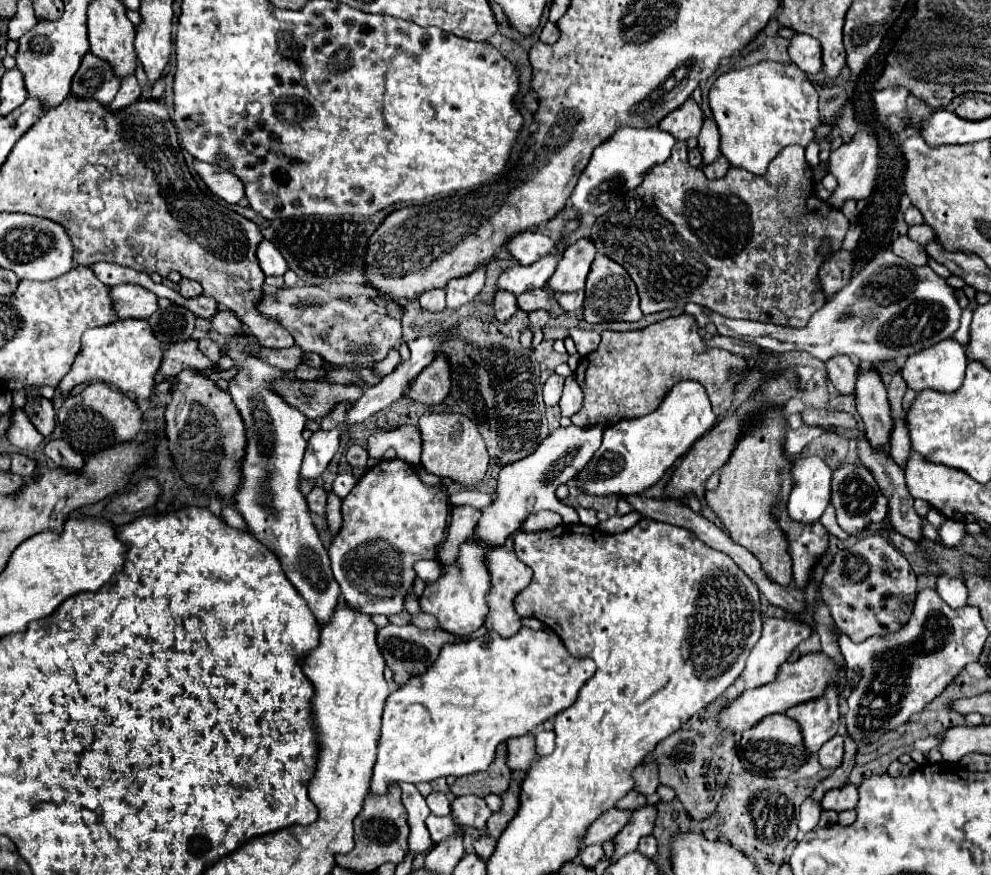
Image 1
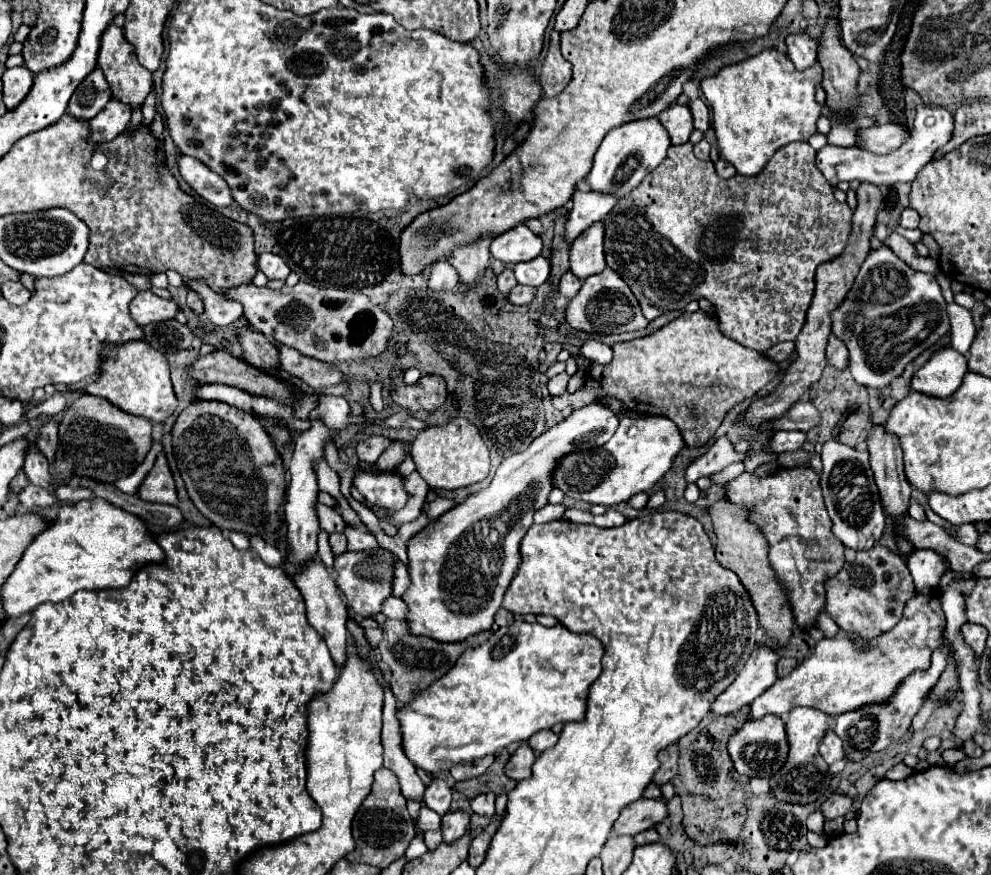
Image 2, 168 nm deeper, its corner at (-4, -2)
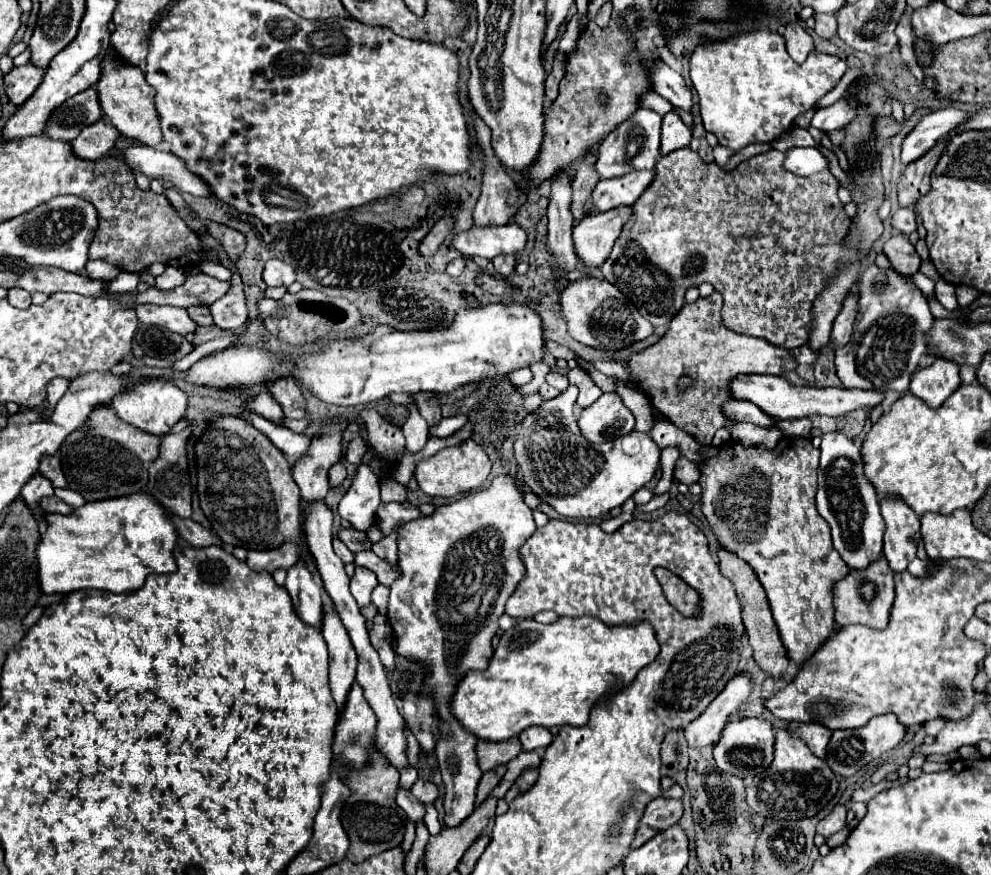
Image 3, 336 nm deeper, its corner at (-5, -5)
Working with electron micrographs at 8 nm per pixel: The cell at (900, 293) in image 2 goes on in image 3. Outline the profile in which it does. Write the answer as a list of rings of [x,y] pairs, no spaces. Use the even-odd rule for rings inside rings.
[[[868,265],[860,275],[860,309],[854,323],[852,339],[846,347],[838,347],[834,351],[836,359],[836,375],[842,381],[842,387],[854,389],[870,389],[870,391],[906,391],[910,385],[910,377],[916,371],[920,357],[926,353],[924,347],[924,333],[932,327],[932,313],[928,309],[926,295],[914,287],[910,277],[902,277],[894,269],[880,269],[876,265]]]

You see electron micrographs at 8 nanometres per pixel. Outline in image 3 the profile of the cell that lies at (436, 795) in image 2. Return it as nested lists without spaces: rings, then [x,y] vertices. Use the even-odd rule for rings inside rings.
[[[418,779],[414,785],[412,785],[412,795],[416,795],[416,799],[420,799],[422,803],[434,803],[434,799],[438,797],[438,789],[434,783],[430,781],[422,781]]]

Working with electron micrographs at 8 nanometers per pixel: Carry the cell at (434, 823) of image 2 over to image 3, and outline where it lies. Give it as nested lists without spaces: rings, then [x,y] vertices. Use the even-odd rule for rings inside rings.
[[[398,787],[398,793],[396,793],[396,803],[406,811],[408,819],[412,819],[414,823],[424,819],[424,803],[420,803],[408,789],[404,787]]]

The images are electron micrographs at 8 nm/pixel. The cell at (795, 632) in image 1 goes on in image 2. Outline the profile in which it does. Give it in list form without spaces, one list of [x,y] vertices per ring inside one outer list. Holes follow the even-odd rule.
[[[757,648],[747,660],[745,668],[735,678],[735,682],[713,702],[711,710],[715,714],[727,714],[751,704],[757,696],[761,696],[767,688],[771,688],[777,682],[777,662],[779,654],[775,648]]]

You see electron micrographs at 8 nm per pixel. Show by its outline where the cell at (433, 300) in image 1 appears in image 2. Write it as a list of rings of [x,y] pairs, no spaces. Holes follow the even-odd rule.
[[[439,260],[437,264],[431,266],[431,276],[429,276],[429,288],[433,292],[449,292],[451,288],[455,288],[459,282],[457,272],[451,268],[451,264],[447,260]]]

